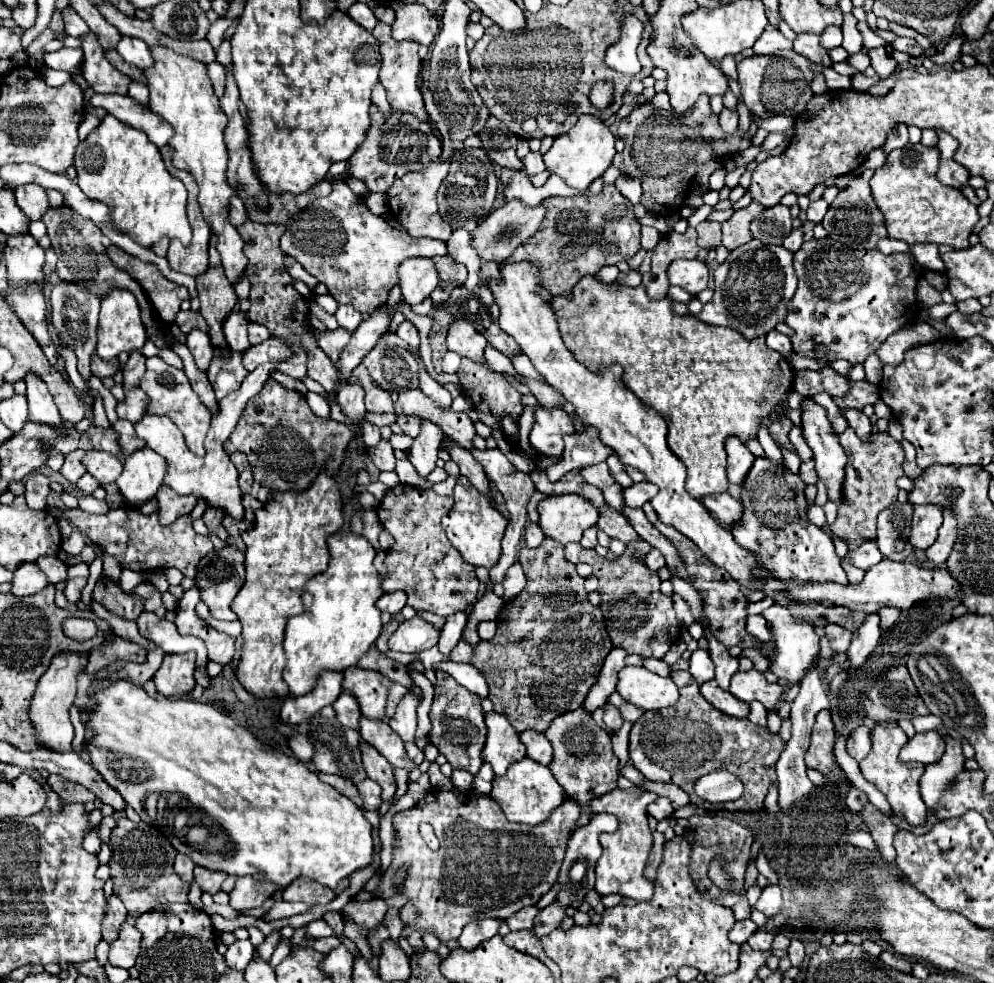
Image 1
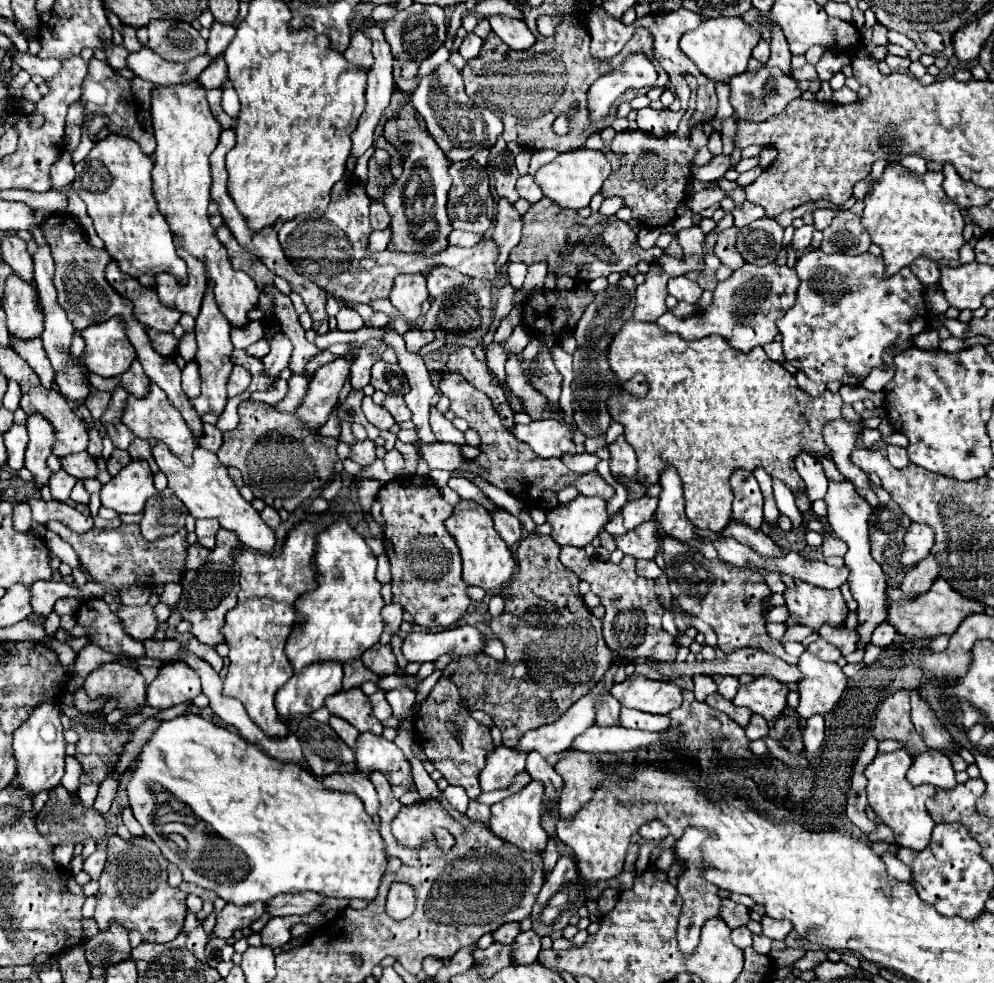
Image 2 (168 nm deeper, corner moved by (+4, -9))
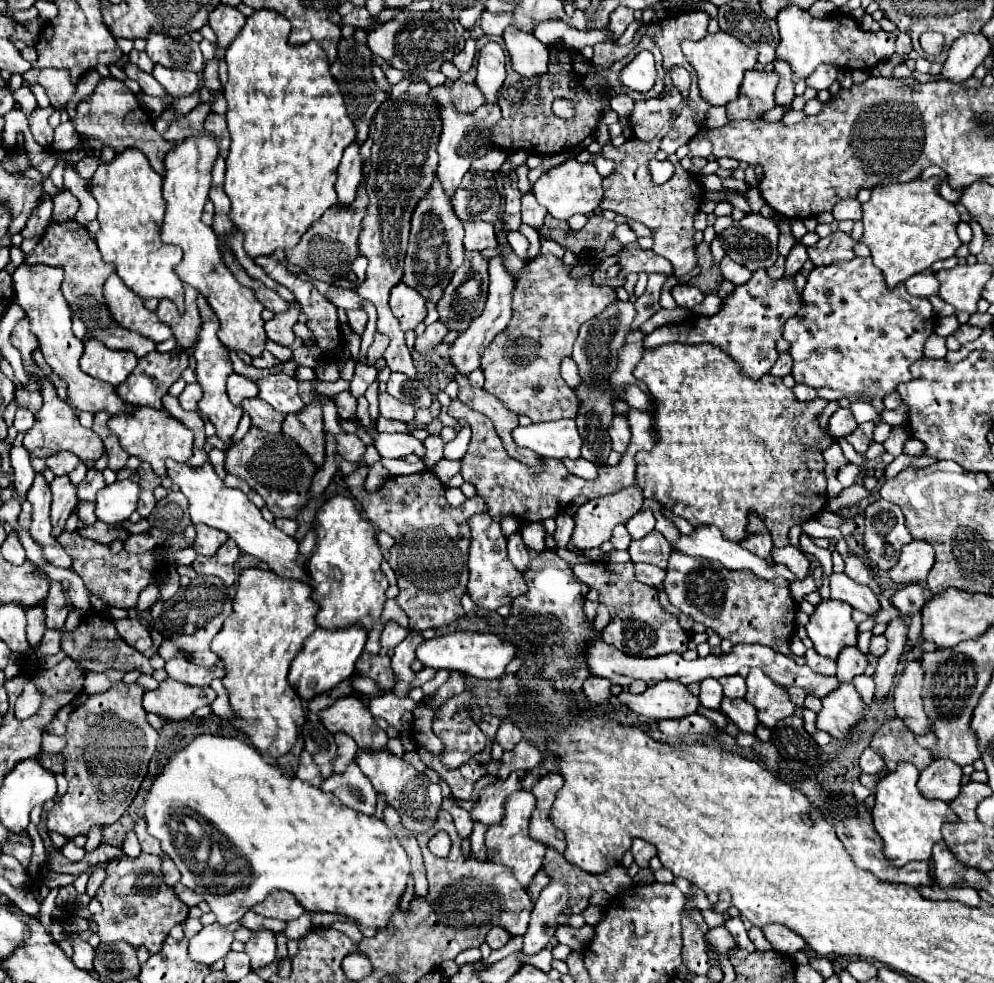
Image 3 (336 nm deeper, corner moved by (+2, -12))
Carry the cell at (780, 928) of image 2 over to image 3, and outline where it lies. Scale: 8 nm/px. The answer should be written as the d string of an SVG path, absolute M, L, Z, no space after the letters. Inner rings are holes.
M782 924L762 926L762 932L768 938L768 942L772 944L772 948L782 954L794 954L806 946L806 942L802 942L802 938L798 934L794 934L790 928L786 928Z

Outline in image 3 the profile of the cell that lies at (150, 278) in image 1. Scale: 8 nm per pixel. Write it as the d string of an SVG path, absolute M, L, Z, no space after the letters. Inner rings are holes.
M116 272L110 274L110 278L104 284L104 298L112 318L120 326L128 330L136 330L154 342L164 342L174 334L170 326L160 322L156 312L148 310L142 304L142 298L138 294L126 288L126 284L118 278Z

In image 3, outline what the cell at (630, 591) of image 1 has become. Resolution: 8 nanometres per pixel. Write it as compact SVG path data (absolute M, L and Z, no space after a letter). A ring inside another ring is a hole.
M588 562L588 564L570 564L576 578L590 588L596 588L600 598L598 602L606 604L610 610L610 624L602 630L602 640L606 644L616 646L624 654L652 658L668 652L684 654L688 650L688 634L680 628L674 614L666 612L658 602L658 590L646 586L636 580L634 564L624 562L620 566L604 564L604 562Z

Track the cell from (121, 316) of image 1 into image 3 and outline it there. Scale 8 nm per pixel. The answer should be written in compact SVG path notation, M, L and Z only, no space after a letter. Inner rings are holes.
M90 338L84 342L80 368L92 378L118 386L130 376L136 362L138 358L128 350L112 350L106 344L98 342L96 338Z

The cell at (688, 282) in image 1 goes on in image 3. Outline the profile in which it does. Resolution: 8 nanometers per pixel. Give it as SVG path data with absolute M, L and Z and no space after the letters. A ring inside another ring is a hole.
M678 284L678 286L674 286L672 288L672 296L674 296L678 306L690 308L690 310L696 308L698 304L702 304L702 300L704 300L704 294L692 284Z

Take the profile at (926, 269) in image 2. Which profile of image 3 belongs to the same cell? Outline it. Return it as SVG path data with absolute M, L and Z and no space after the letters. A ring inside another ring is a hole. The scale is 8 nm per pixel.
M932 270L918 272L918 274L910 276L904 284L910 290L910 294L922 296L922 298L930 298L930 296L938 294L938 288L940 288L940 282Z

